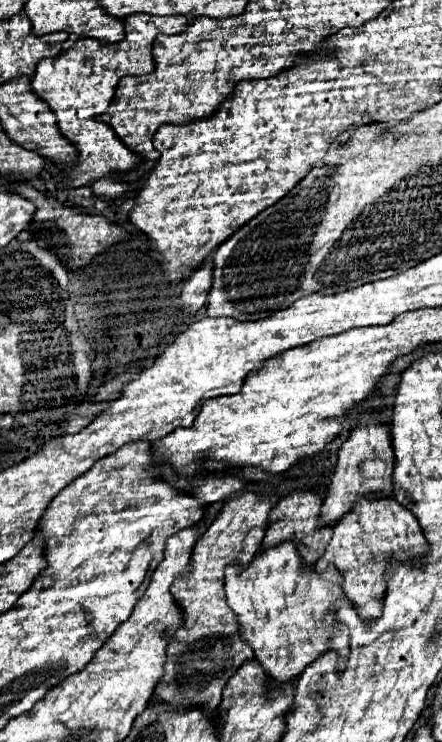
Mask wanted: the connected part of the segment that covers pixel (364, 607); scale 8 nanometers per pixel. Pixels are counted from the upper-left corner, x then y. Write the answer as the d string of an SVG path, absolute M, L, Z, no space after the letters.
M358 496L352 510L344 514L336 526L330 544L326 546L324 554L316 562L316 570L324 570L328 562L332 562L338 572L342 574L342 590L352 600L356 610L362 618L376 618L380 616L380 596L384 596L384 568L390 562L402 562L418 558L426 552L426 540L422 536L420 524L414 512L398 504L396 498L372 498L372 496Z

